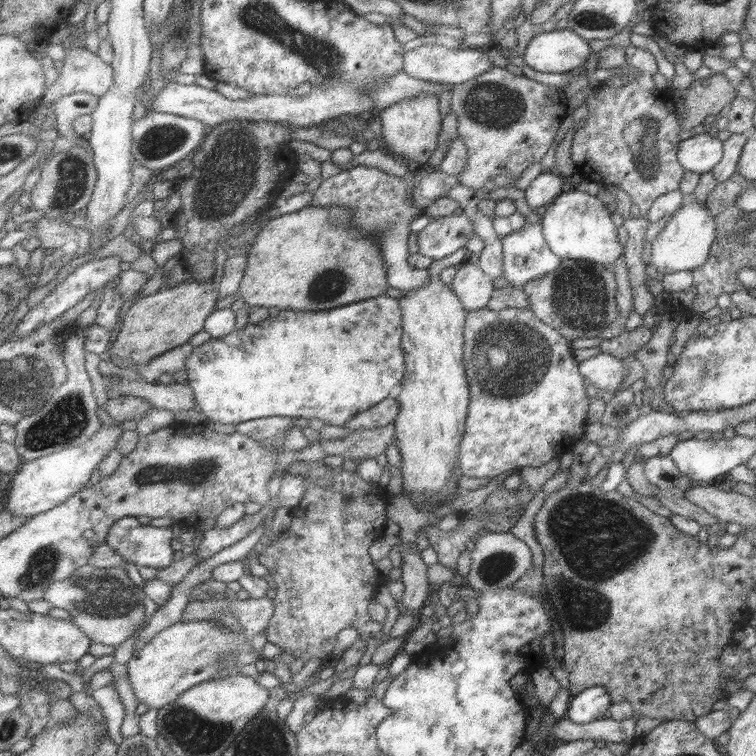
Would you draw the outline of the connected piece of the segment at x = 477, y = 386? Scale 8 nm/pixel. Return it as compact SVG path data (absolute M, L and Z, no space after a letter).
M487 306L468 311L464 362L470 383L471 403L467 432L458 457L461 474L473 478L495 478L525 466L539 468L571 452L574 444L580 441L589 398L567 339L554 326L543 322L531 308L496 311Z

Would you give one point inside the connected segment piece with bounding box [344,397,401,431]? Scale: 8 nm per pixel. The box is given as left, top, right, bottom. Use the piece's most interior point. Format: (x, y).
(386, 412)

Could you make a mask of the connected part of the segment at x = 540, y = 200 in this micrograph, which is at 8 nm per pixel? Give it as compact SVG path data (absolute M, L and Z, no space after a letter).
M556 170L543 171L525 192L528 204L533 210L545 204L552 204L563 192L563 186L567 178L560 175Z

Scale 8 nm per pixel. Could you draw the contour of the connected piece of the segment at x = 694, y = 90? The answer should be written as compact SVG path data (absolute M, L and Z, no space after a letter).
M722 73L697 79L695 86L687 89L683 101L684 119L679 122L679 128L691 130L699 126L709 114L717 116L721 108L730 104L736 95L736 87Z

